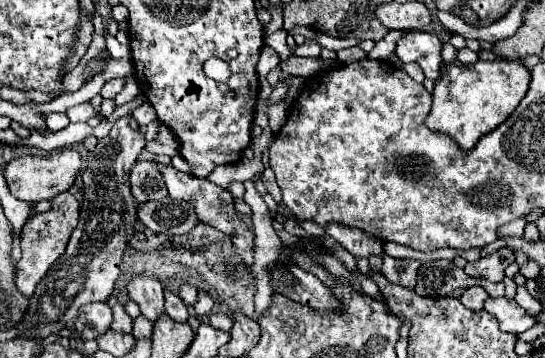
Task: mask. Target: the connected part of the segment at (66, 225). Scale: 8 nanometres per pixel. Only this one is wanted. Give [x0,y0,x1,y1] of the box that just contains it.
[17,190,79,296]

